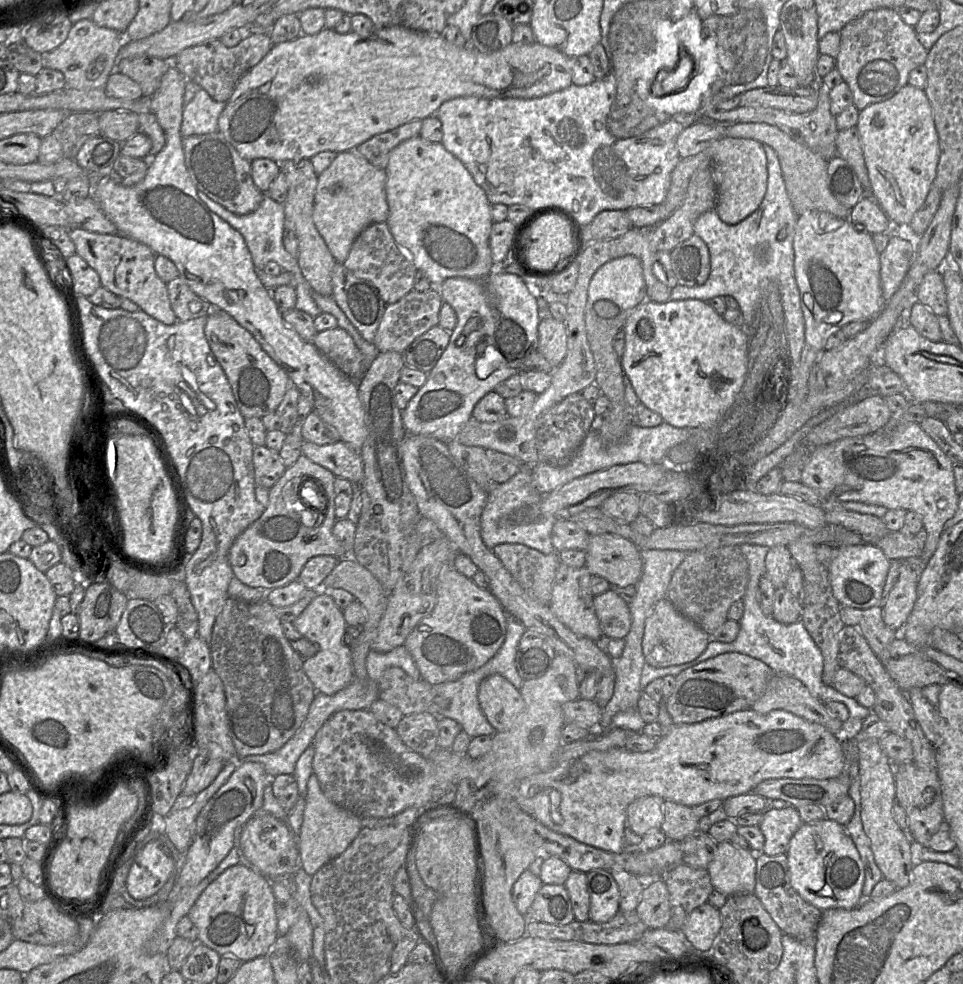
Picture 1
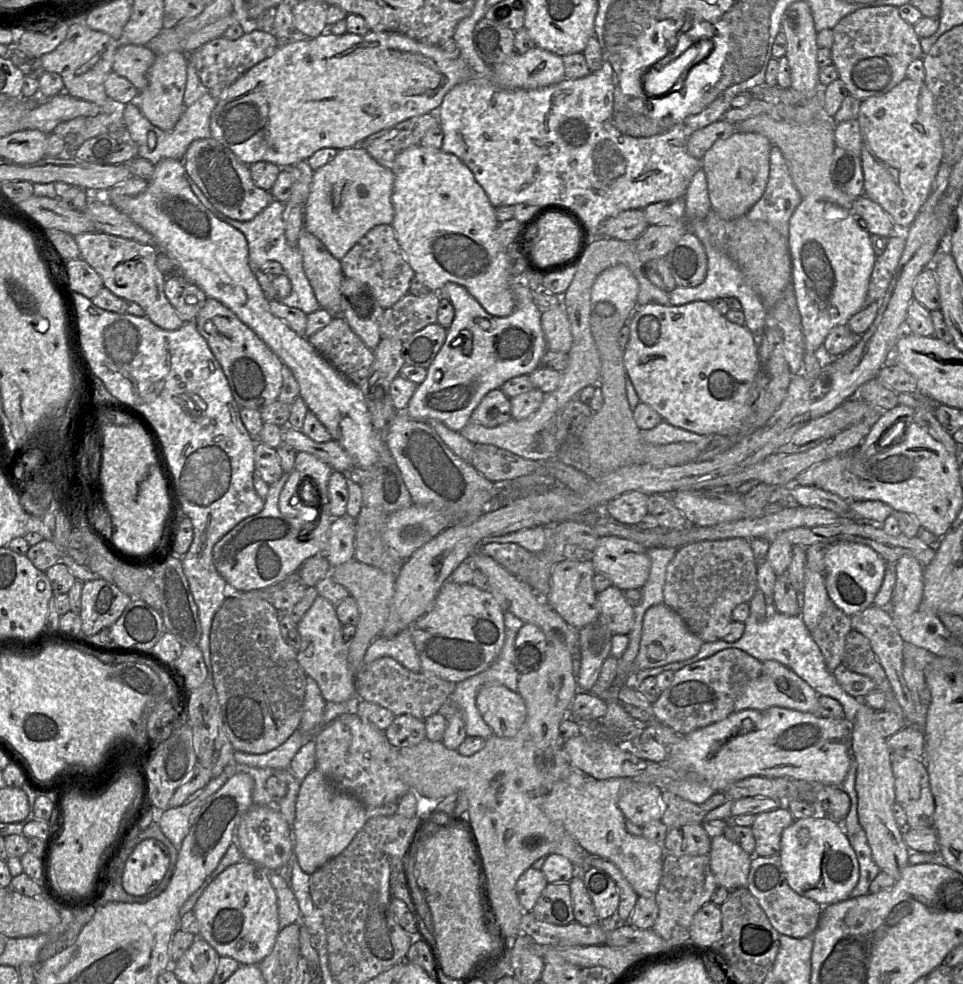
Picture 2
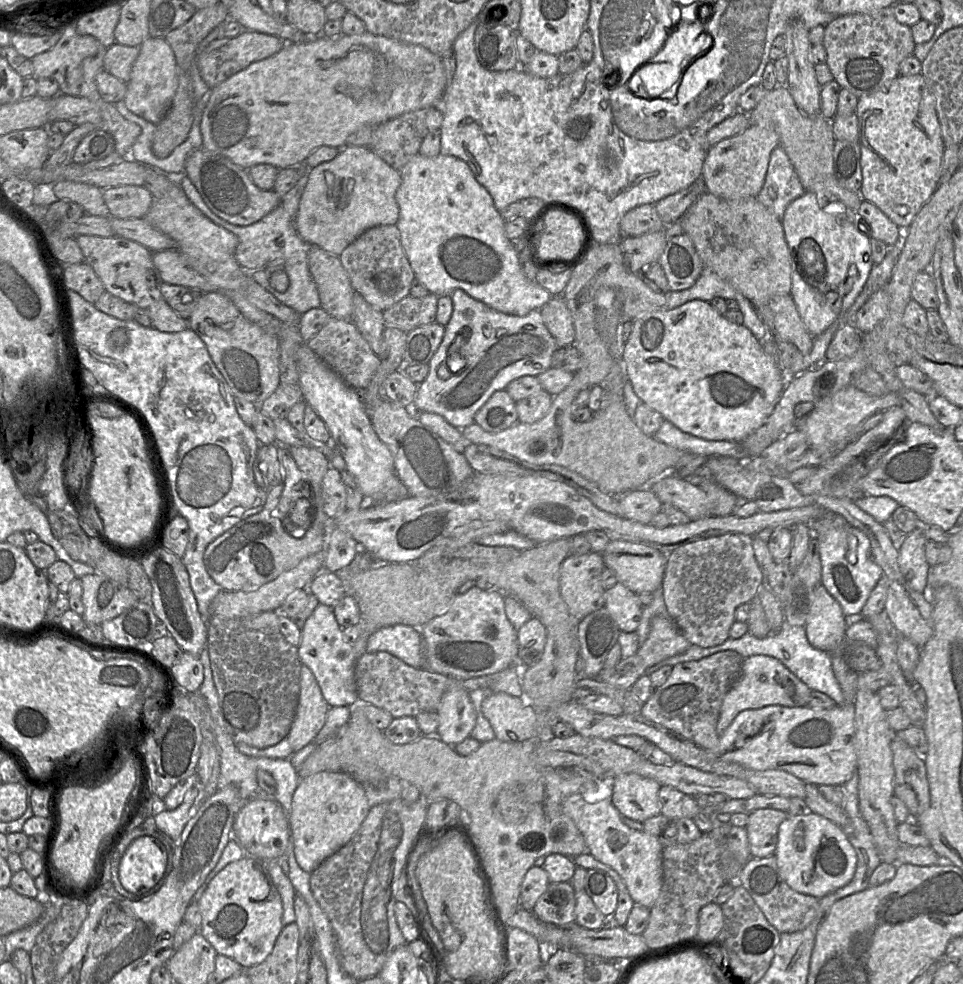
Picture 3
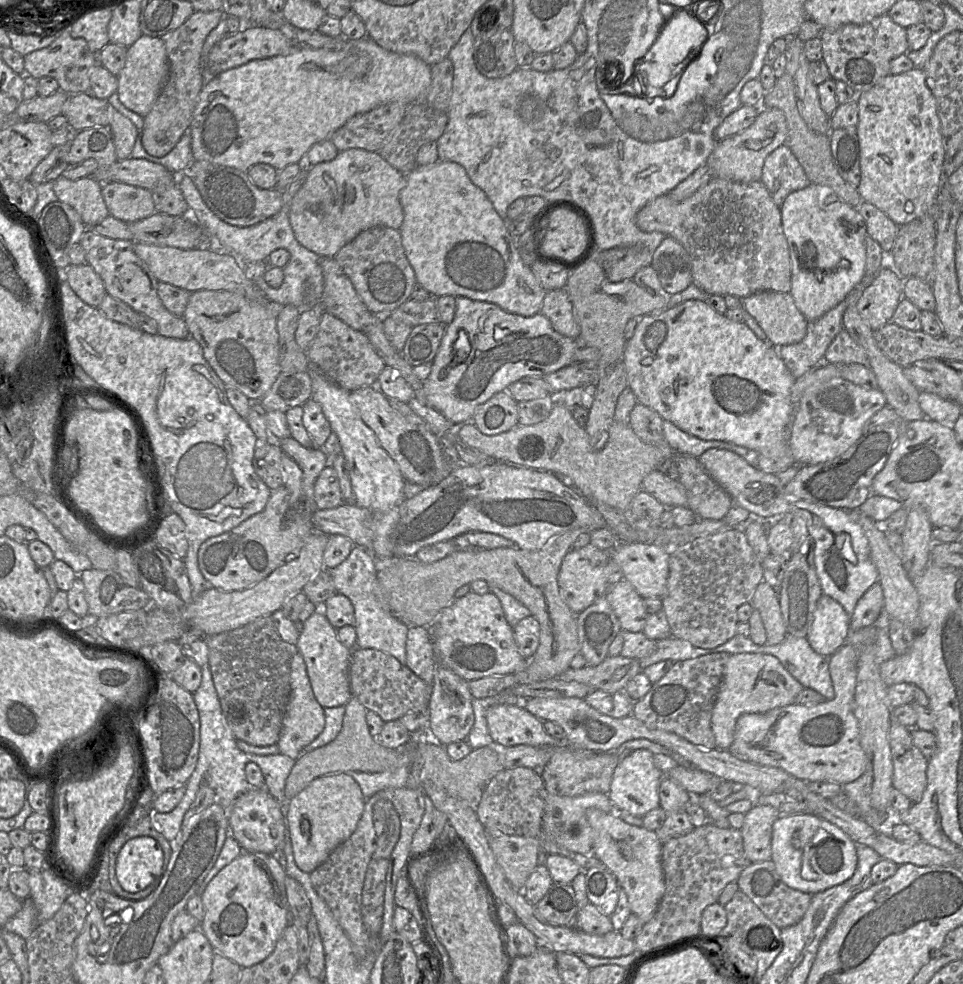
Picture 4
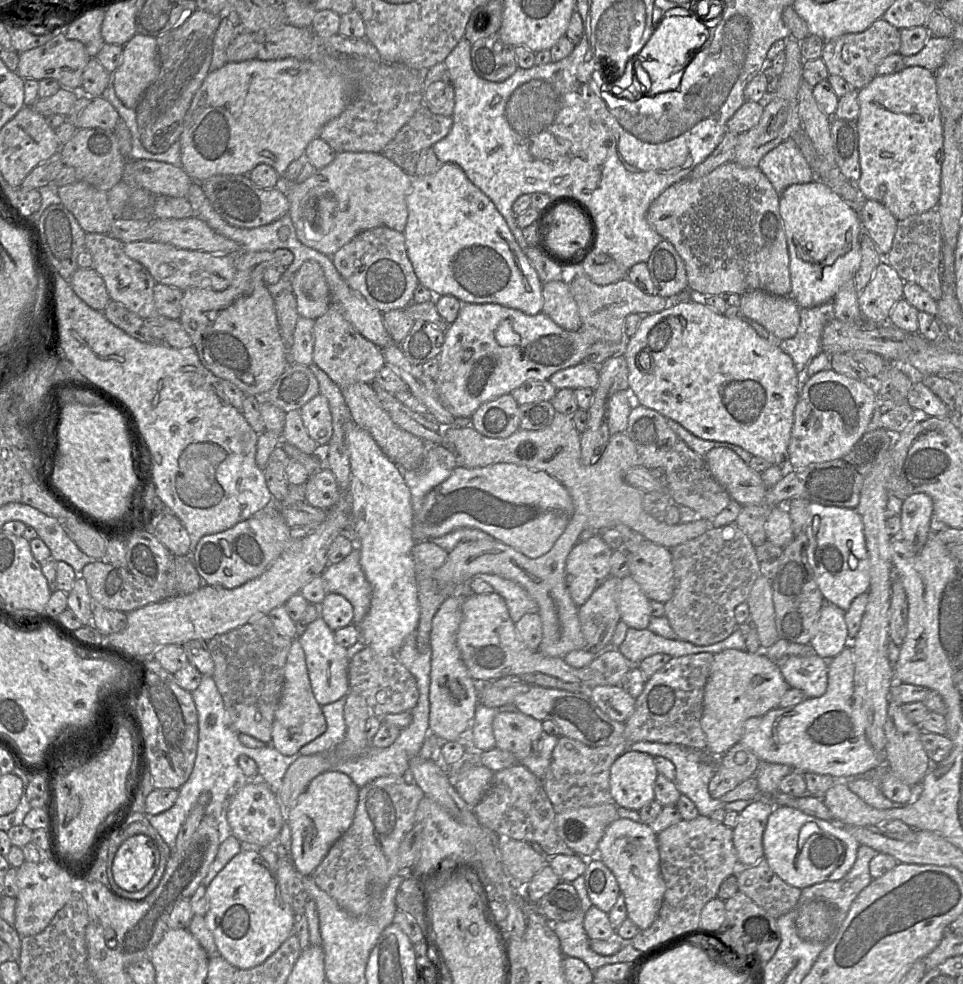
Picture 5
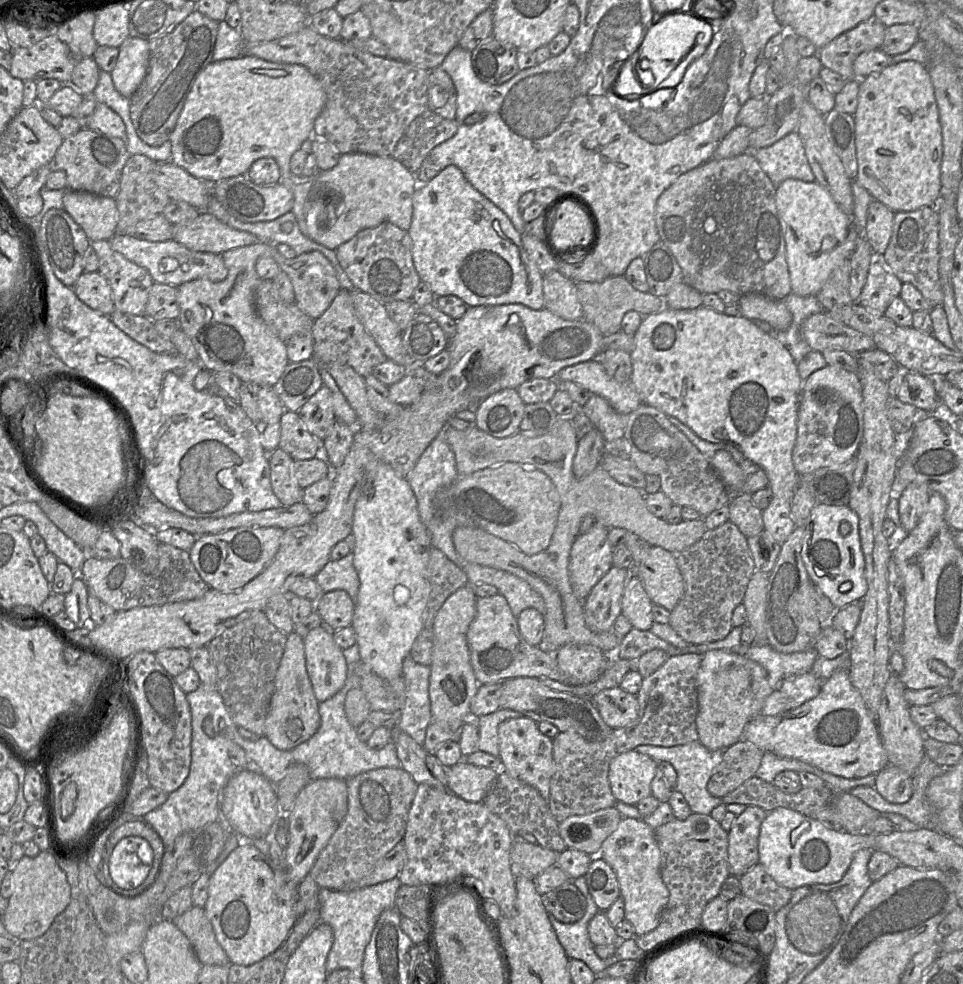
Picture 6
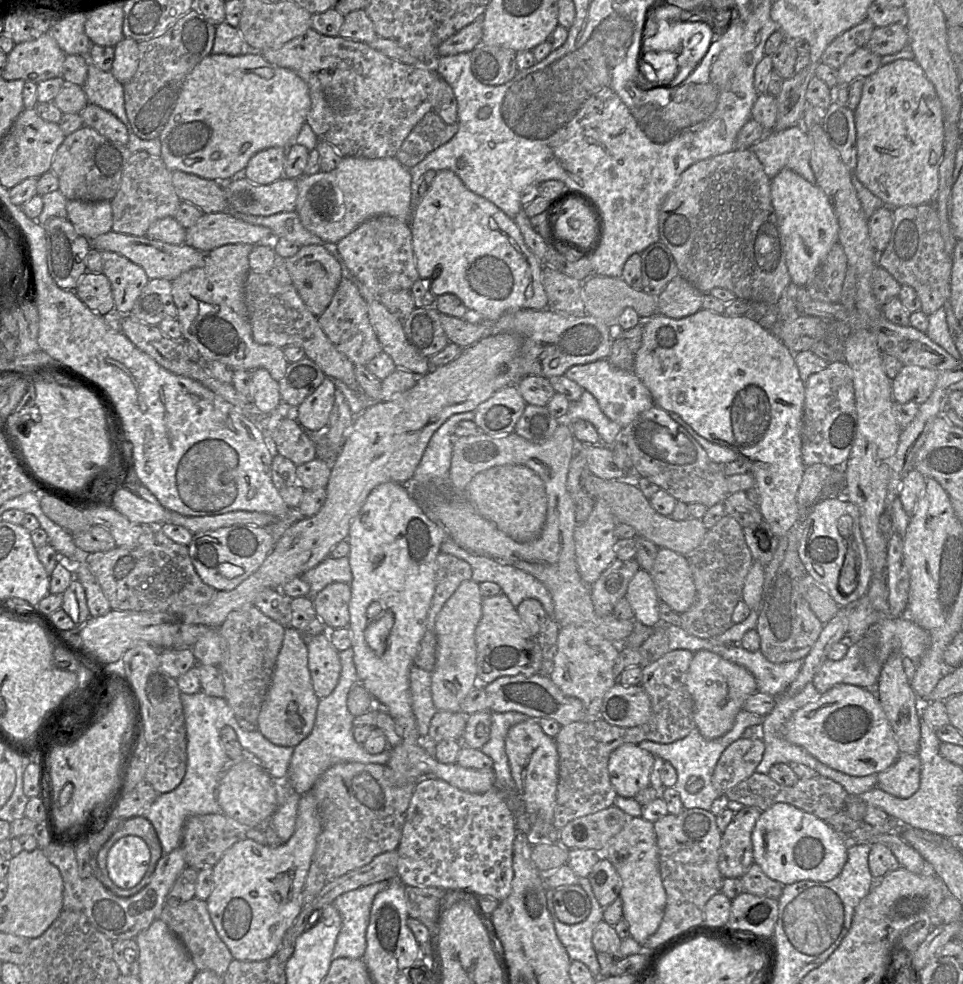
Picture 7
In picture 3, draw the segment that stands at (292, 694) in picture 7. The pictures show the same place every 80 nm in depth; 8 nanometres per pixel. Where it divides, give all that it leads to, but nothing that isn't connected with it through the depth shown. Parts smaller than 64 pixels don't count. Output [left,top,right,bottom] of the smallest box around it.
[286,664,329,753]

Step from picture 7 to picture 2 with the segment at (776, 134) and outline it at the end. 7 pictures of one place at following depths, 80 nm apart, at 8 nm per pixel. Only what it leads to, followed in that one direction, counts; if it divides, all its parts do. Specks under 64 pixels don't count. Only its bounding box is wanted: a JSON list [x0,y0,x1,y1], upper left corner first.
[746,146,802,241]

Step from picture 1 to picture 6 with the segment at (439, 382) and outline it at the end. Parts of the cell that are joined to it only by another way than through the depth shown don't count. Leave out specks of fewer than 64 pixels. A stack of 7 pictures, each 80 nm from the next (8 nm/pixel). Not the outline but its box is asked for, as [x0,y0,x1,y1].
[447,304,604,395]

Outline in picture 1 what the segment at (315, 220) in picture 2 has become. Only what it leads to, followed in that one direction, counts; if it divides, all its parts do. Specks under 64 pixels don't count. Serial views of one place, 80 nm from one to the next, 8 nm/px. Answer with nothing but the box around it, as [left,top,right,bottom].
[313,151,389,263]

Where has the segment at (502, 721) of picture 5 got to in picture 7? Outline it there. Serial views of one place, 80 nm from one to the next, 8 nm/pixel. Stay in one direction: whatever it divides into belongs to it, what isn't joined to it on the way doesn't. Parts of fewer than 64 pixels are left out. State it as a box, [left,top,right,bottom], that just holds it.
[505,719,559,828]

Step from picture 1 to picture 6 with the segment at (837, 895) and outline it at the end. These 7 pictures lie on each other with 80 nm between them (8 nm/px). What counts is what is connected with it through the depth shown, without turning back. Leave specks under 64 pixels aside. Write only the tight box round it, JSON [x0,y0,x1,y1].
[758,807,876,890]

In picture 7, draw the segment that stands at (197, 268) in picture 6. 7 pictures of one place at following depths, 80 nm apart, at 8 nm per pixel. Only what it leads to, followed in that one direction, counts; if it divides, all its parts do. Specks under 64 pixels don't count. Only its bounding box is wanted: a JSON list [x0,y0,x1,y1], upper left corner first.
[90,231,205,281]

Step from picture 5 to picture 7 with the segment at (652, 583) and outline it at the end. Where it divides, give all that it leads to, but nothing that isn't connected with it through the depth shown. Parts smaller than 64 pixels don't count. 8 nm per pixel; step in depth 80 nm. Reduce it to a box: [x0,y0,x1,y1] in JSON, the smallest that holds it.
[649,548,696,614]

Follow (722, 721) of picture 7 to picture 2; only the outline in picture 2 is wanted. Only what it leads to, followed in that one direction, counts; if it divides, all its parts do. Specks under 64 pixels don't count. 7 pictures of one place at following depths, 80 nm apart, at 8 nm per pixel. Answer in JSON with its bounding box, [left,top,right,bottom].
[733,660,820,716]

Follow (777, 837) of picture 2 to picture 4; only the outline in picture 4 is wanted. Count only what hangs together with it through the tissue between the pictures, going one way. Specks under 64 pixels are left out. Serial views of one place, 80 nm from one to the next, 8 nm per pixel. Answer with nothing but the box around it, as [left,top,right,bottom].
[740,805,780,863]

